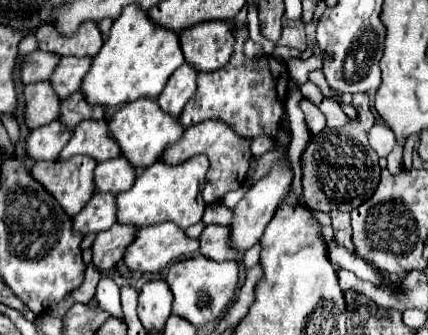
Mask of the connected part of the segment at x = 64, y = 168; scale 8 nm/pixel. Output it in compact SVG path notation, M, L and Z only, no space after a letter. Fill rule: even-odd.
M73 155L71 159L37 161L31 169L33 177L53 193L69 217L77 215L89 197L95 193L95 161L85 155Z

